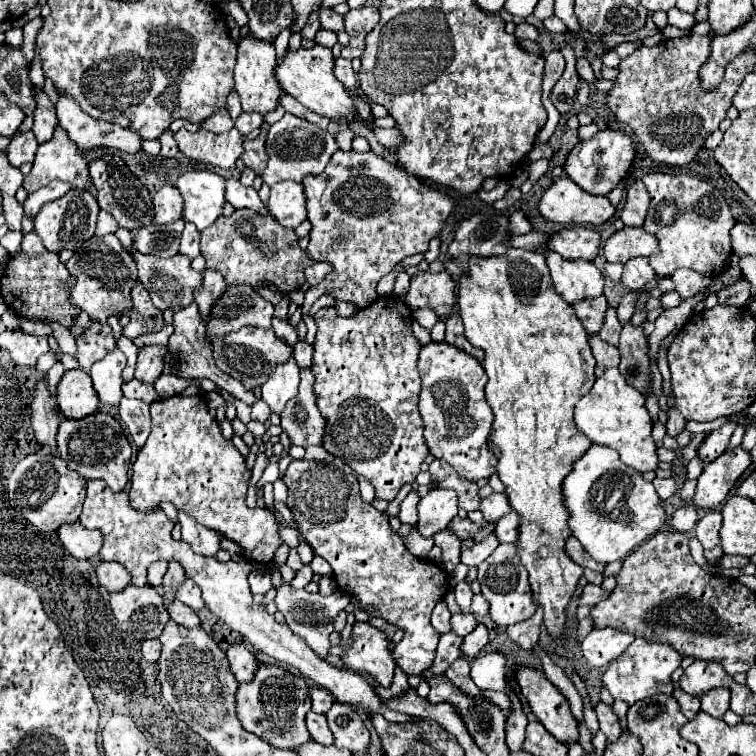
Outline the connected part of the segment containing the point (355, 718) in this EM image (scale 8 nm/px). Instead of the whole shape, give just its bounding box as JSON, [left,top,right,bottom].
[326,701,370,753]

